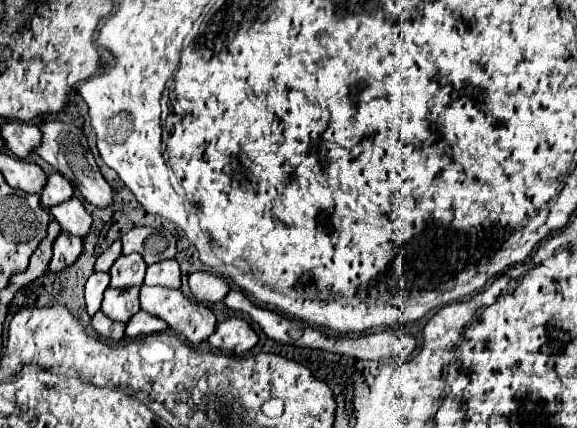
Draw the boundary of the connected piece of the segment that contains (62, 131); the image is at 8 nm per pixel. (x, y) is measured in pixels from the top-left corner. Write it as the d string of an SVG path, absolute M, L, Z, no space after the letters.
M45 121L39 125L39 129L41 129L43 137L41 137L41 145L35 149L35 153L41 159L45 159L49 165L53 165L63 177L67 177L89 203L93 203L97 207L107 207L113 201L113 189L103 179L95 159L91 155L91 149L87 145L83 131L71 123L61 123L61 121Z

